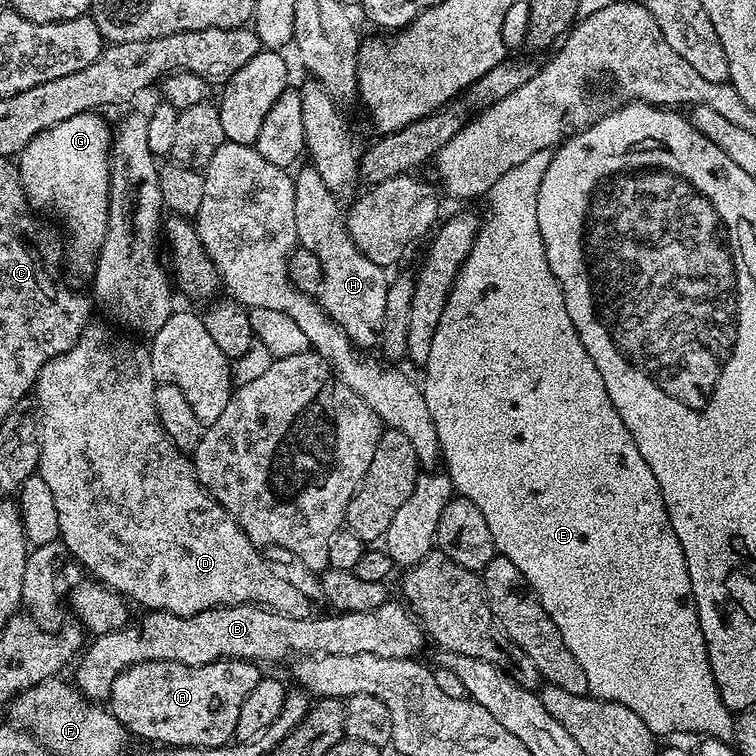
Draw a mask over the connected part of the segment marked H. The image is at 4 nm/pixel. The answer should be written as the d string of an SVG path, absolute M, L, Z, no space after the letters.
M305 166L295 173L296 197L294 198L294 222L299 247L310 250L322 262L322 286L318 303L331 320L342 329L357 349L368 350L377 343L383 326L389 277L366 254L354 246L348 233L348 222L341 201L326 190L326 182L318 170Z

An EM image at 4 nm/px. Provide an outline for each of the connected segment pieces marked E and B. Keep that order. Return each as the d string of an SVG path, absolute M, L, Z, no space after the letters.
M549 149L538 150L512 170L507 170L487 192L488 220L486 216L481 223L470 254L452 283L452 292L442 310L442 318L438 318L438 330L434 330L434 342L430 342L430 358L422 366L422 387L426 406L430 406L430 418L434 418L434 430L438 430L442 464L448 477L452 479L453 489L474 502L478 510L482 510L482 518L486 518L486 526L490 526L497 553L510 558L510 562L514 562L514 566L522 570L526 582L542 602L546 614L552 619L554 626L558 626L562 642L566 642L570 654L578 658L578 666L582 666L586 674L591 695L597 700L609 700L629 707L642 718L642 722L657 738L668 736L671 732L700 732L704 736L731 741L734 736L734 716L722 702L720 691L714 682L714 674L710 670L706 642L692 597L690 574L686 570L685 555L682 554L681 543L670 525L661 487L639 453L634 438L626 430L622 418L618 418L618 410L614 410L614 402L610 402L610 394L606 394L606 382L602 382L602 374L598 374L594 358L586 354L586 346L582 346L582 338L578 338L578 330L574 330L574 322L570 322L570 314L566 314L566 302L560 283L550 270L550 262L546 262L546 250L542 234L538 230L536 199L542 186L542 174L546 174L551 161L552 152Z
M389 602L378 606L378 610L317 615L307 620L295 620L259 604L223 604L220 608L202 610L193 616L148 610L137 624L129 622L123 628L95 637L83 649L75 665L74 684L89 700L104 702L117 674L147 660L169 660L191 668L213 664L215 660L265 662L284 660L292 655L299 658L359 652L374 654L378 658L411 660L426 641L426 633L419 619L403 603L400 604Z

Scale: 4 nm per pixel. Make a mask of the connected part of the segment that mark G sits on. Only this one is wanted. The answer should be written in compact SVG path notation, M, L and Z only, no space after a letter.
M96 110L74 114L74 118L66 118L66 122L58 122L56 126L42 130L20 151L18 157L20 185L24 191L24 197L28 199L29 208L37 213L49 212L68 227L67 263L69 260L80 268L88 269L95 265L108 229L108 173L114 132L111 127L107 128L104 125L104 120L100 116L103 115Z

